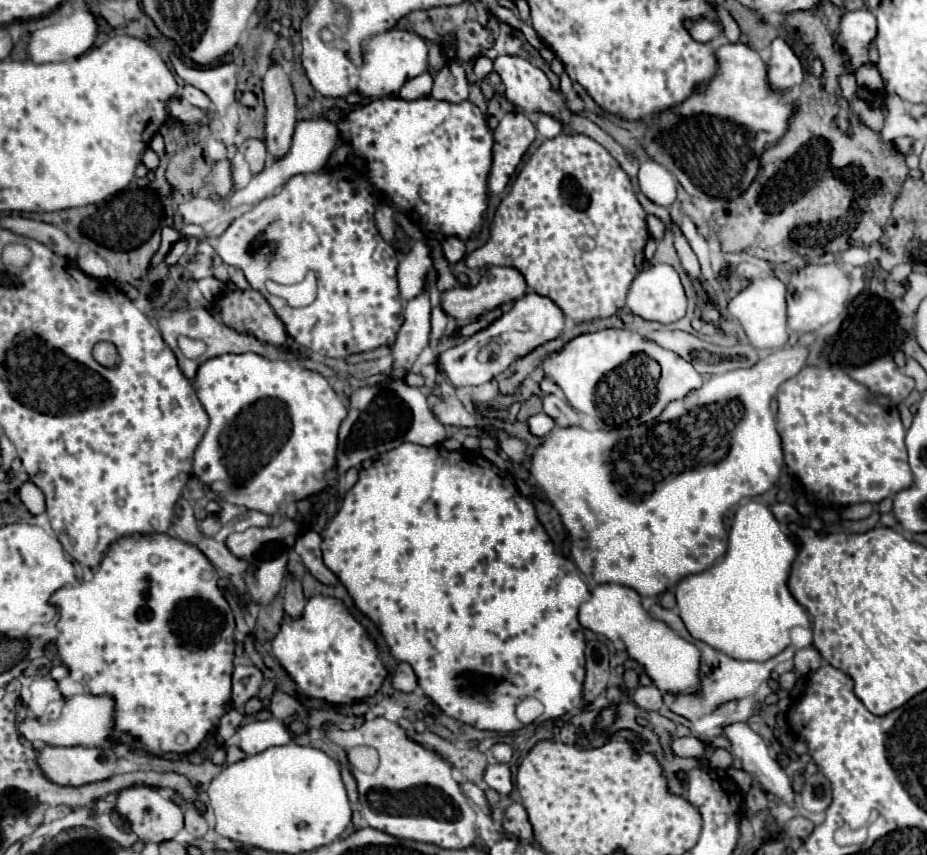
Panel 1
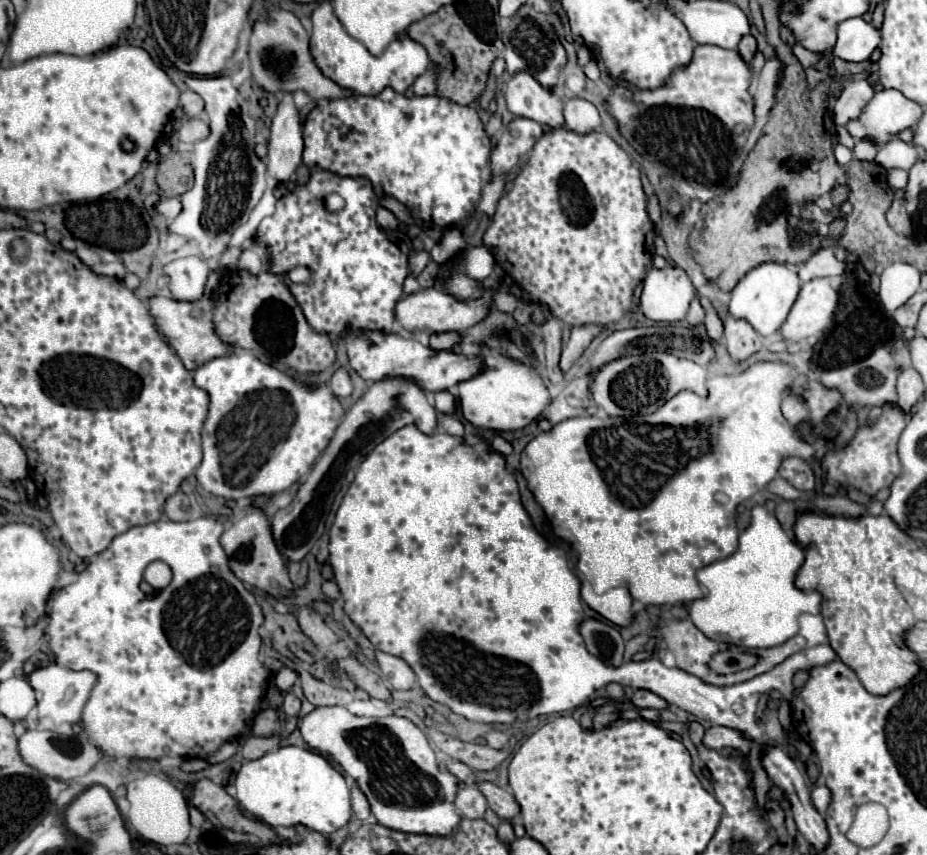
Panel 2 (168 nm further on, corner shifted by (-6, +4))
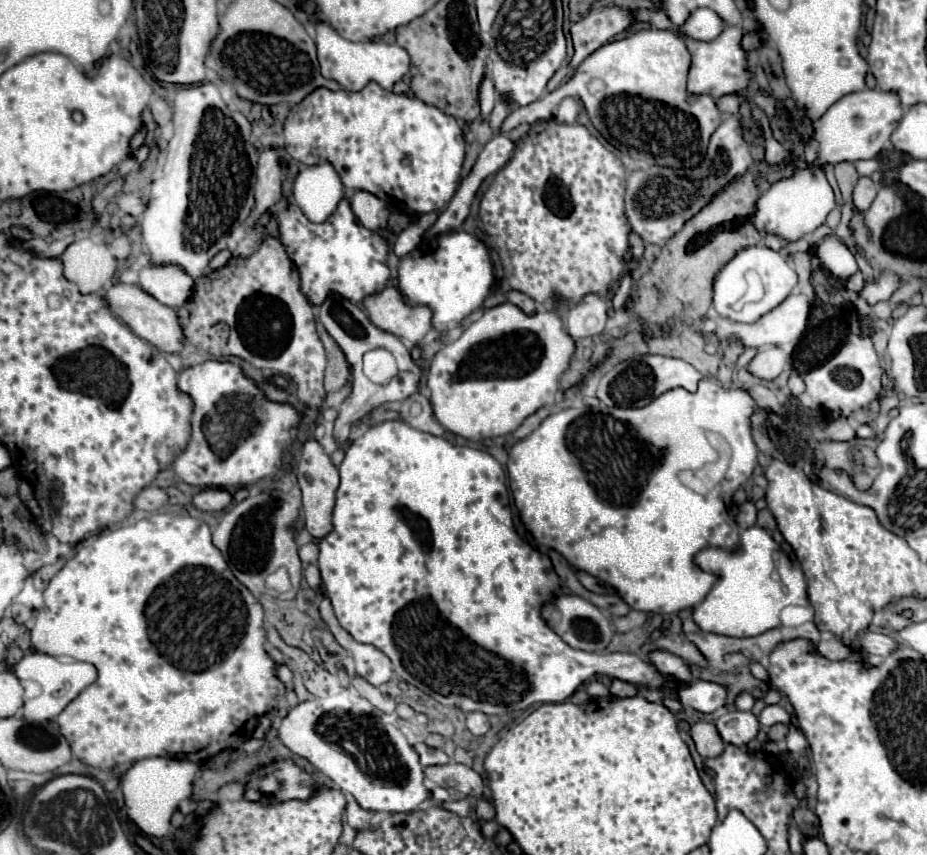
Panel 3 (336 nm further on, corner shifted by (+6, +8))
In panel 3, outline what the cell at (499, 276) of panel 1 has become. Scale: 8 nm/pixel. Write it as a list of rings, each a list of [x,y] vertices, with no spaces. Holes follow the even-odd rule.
[[[385,287],[381,293],[363,299],[363,307],[371,323],[407,345],[417,345],[431,329],[429,307],[411,307],[403,301],[395,287]]]

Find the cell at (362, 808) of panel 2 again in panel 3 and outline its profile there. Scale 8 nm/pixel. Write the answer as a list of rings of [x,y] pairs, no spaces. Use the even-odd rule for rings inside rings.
[[[349,797],[347,809],[345,809],[345,819],[347,819],[347,823],[349,823],[355,831],[369,829],[369,827],[371,827],[371,817],[373,817],[373,811],[361,809],[359,803],[357,803],[353,797]]]

